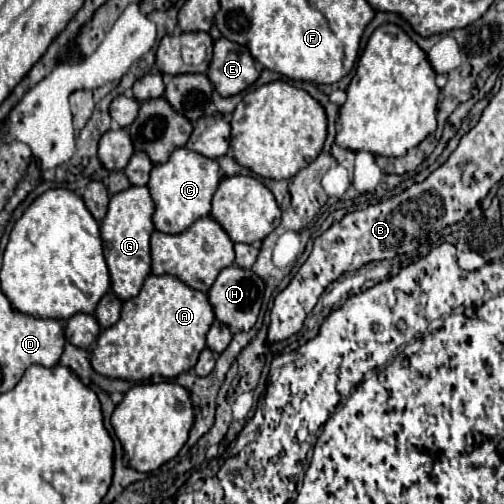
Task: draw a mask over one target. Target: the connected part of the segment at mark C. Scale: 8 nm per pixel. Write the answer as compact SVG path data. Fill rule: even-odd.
M176 149L172 157L164 165L156 165L150 171L148 189L154 201L154 229L160 233L182 233L196 219L206 217L210 213L212 195L222 179L222 171L214 159L200 157L188 149Z

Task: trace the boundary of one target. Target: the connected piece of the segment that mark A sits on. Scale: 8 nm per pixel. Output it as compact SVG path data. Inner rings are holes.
M148 275L140 293L124 301L118 323L98 335L90 365L96 373L110 379L136 383L154 375L174 379L196 365L212 323L214 317L206 293L190 289L172 275Z

